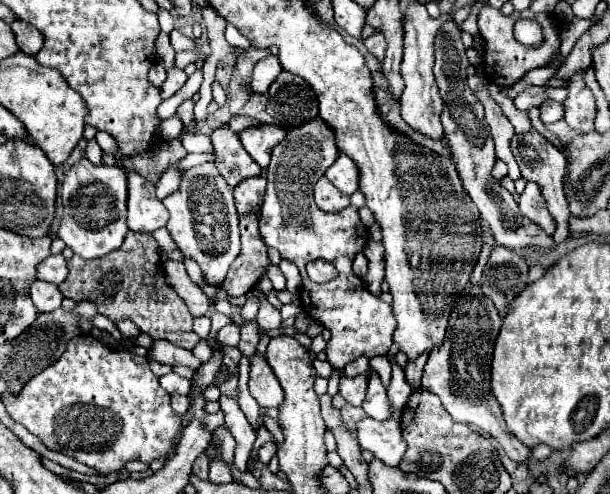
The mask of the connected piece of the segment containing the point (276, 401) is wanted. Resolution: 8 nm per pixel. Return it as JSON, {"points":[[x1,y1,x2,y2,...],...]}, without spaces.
{"points":[[255,355,251,359,249,391,255,397,255,401,259,403,259,407,263,407,263,409,269,409,269,407,279,409,283,403,283,389,281,389,277,377,269,369,267,361,259,355]]}

